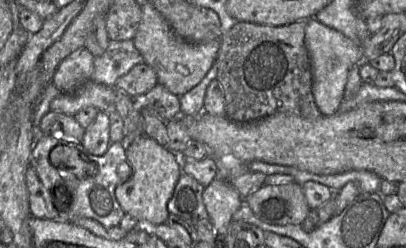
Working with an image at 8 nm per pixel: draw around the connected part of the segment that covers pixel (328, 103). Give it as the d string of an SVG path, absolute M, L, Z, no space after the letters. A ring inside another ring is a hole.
M313 18L307 21L304 44L311 65L312 93L315 103L323 116L334 115L344 100L345 86L351 68L363 61L361 45L355 44L341 32Z

